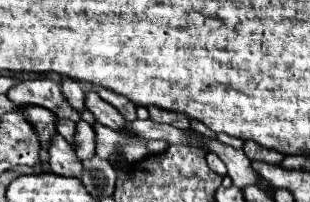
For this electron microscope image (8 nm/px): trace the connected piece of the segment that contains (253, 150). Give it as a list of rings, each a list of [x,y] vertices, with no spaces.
[[[252,140],[245,141],[242,149],[250,160],[268,161],[268,163],[282,163],[282,159],[284,159],[282,153],[264,149],[264,147],[260,147],[258,143]]]

